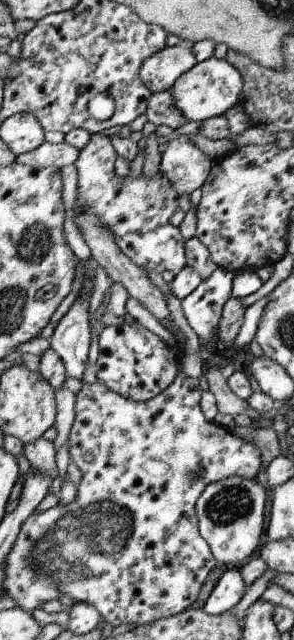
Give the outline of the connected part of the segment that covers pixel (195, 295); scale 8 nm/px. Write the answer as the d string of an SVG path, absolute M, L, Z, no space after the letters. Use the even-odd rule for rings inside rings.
M217 267L209 278L182 301L187 322L199 336L201 343L216 337L225 301L232 296L232 282L236 273Z

